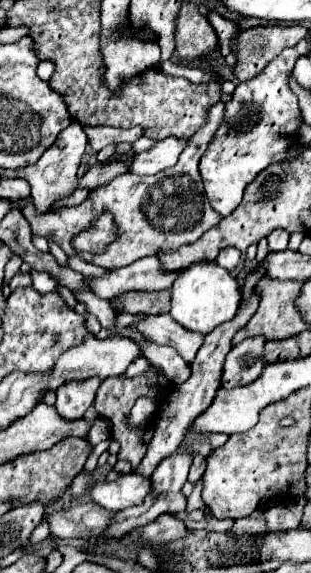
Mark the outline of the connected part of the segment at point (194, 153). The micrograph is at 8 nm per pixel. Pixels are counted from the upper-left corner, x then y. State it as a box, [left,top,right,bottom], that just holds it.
[24,101,224,271]

